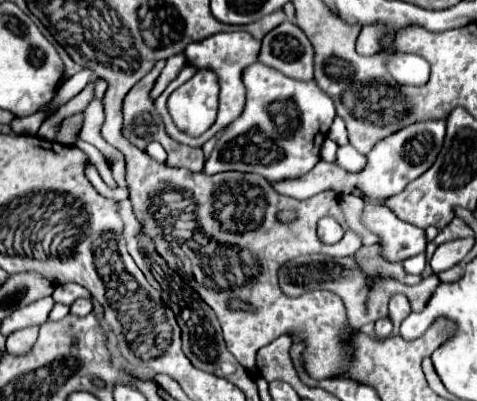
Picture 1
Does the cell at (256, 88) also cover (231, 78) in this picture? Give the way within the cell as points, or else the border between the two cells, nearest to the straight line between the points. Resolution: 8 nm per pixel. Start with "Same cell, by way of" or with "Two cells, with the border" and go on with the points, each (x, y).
Two cells, with the border (218, 132), (233, 124), (233, 121), (236, 121), (242, 115), (246, 105), (246, 89), (241, 79), (242, 70), (245, 70), (249, 65), (258, 60)

